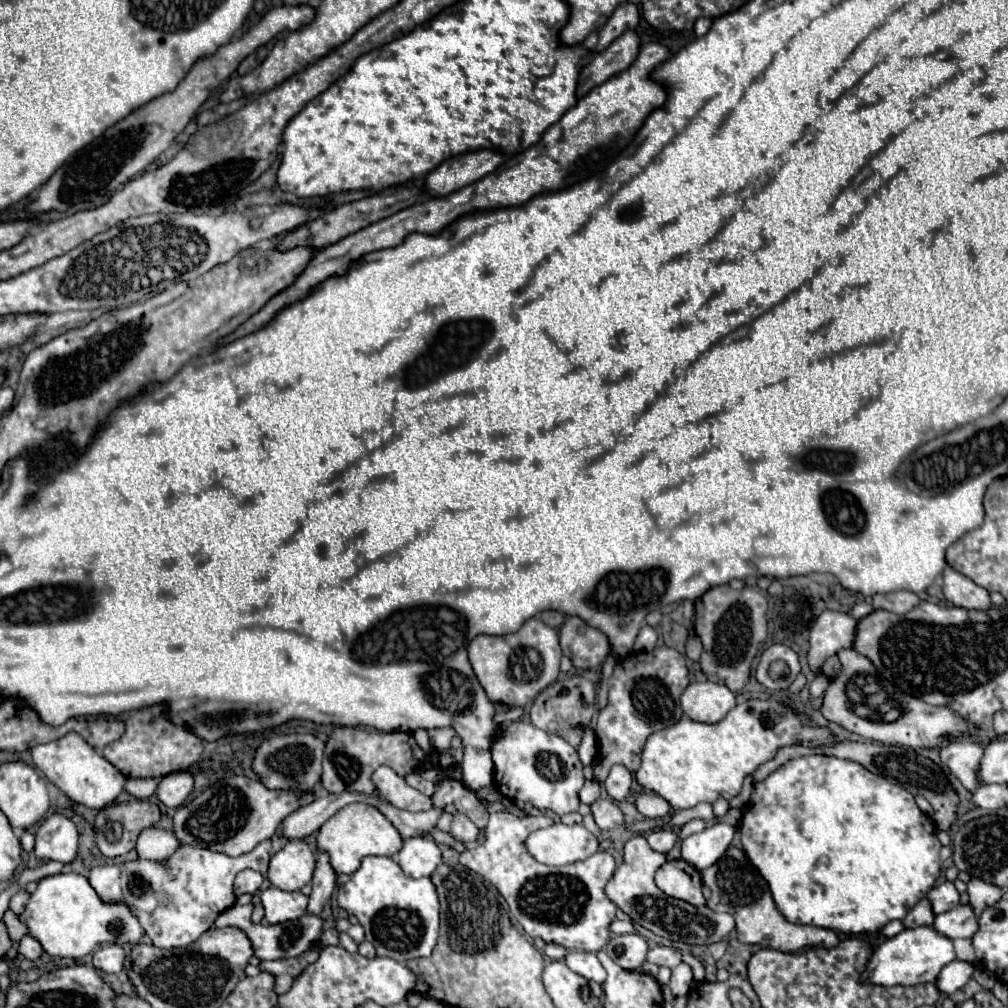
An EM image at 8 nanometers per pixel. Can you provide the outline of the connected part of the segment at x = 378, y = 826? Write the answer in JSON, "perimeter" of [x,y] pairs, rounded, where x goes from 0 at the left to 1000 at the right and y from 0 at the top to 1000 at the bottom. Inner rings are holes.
{"perimeter":[[[346,798],[330,808],[314,825],[314,845],[322,845],[334,867],[350,867],[362,849],[390,849],[398,843],[400,833],[390,817],[366,798]]]}

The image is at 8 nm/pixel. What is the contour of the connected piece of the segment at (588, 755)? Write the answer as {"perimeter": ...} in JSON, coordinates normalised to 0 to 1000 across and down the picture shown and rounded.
{"perimeter":[[[582,724],[578,734],[576,734],[576,740],[572,742],[574,746],[574,752],[578,756],[578,760],[587,760],[590,752],[593,749],[593,741],[591,738],[591,730],[588,728],[588,724]]]}

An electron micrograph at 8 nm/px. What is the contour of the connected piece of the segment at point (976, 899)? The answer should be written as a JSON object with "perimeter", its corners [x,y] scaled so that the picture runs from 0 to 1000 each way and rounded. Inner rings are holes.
{"perimeter":[[[963,871],[959,877],[959,887],[961,887],[961,899],[965,905],[971,909],[979,899],[987,897],[993,891],[993,883],[985,877],[979,877],[971,871]]]}

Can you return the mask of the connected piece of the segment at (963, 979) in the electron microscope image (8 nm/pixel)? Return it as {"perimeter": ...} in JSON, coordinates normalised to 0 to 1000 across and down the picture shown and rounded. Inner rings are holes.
{"perimeter":[[[945,952],[943,956],[939,956],[932,964],[928,976],[930,976],[930,980],[932,980],[934,986],[939,986],[941,988],[941,986],[949,984],[951,980],[955,980],[963,972],[965,964],[967,964],[967,958],[965,956],[955,954],[955,952]]]}

